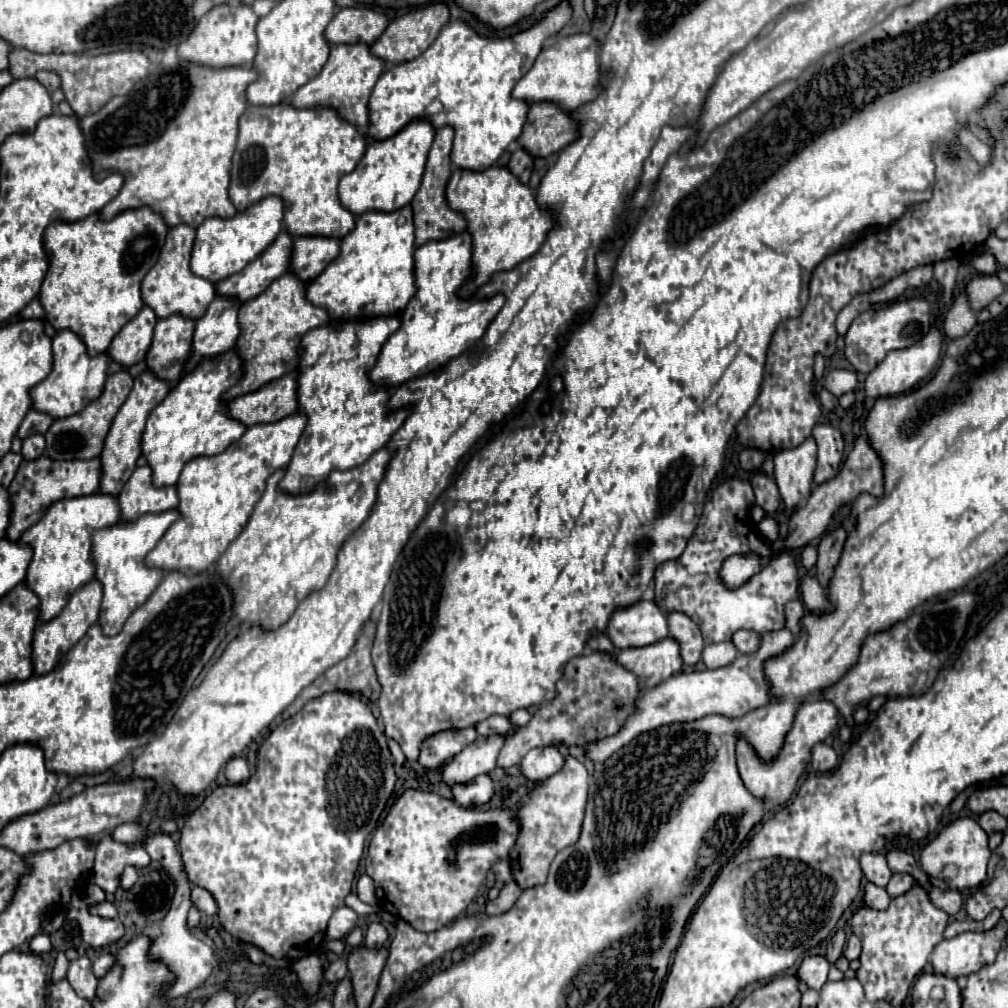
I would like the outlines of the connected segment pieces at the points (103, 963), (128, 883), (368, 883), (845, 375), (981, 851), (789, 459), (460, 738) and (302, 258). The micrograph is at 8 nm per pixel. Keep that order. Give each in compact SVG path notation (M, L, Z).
M104 953L104 955L100 955L100 957L92 963L94 975L96 975L96 977L106 975L106 971L108 971L112 965L114 965L114 955L112 955L112 953Z
M128 866L125 868L121 876L120 882L121 887L127 891L136 883L137 879L138 879L137 869L132 866Z
M360 875L358 877L356 893L358 893L360 901L364 901L364 903L376 903L376 897L374 897L374 881L368 875Z
M834 369L828 373L826 381L824 381L824 387L834 393L836 397L848 393L848 391L854 391L856 387L856 373L854 371L844 371L844 369Z
M960 817L946 825L920 853L920 865L930 877L944 879L954 889L972 889L986 879L986 865L990 859L988 835L972 817Z
M808 437L794 449L774 455L774 479L786 507L796 507L812 491L812 475L816 469L816 443Z
M472 727L462 731L438 731L438 735L430 735L422 741L418 763L424 769L440 769L476 737Z
M296 237L292 241L290 273L300 281L316 279L340 253L340 239L334 237Z

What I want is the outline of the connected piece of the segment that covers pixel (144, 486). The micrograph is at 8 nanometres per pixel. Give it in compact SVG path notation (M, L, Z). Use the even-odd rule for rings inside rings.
M138 467L124 489L118 493L118 507L122 507L122 519L138 519L138 515L170 511L178 507L176 487L154 489L150 467Z

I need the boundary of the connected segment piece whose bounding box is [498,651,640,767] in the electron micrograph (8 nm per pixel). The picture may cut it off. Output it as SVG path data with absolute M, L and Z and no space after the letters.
M594 651L590 655L574 657L556 683L556 697L542 705L530 719L528 725L516 729L506 737L506 743L500 751L498 765L512 767L536 747L548 747L554 743L564 743L566 747L586 747L604 739L606 735L616 735L622 729L622 723L636 711L634 703L640 697L638 677L626 667L616 663L616 657L608 653Z

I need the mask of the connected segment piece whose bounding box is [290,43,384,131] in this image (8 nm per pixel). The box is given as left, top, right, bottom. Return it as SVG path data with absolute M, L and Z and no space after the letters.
M332 45L330 57L320 75L302 85L292 95L290 103L294 103L294 107L318 107L318 103L330 103L330 107L338 107L338 111L342 111L342 119L350 119L354 127L364 131L368 127L368 99L382 71L384 61L374 57L368 45Z

